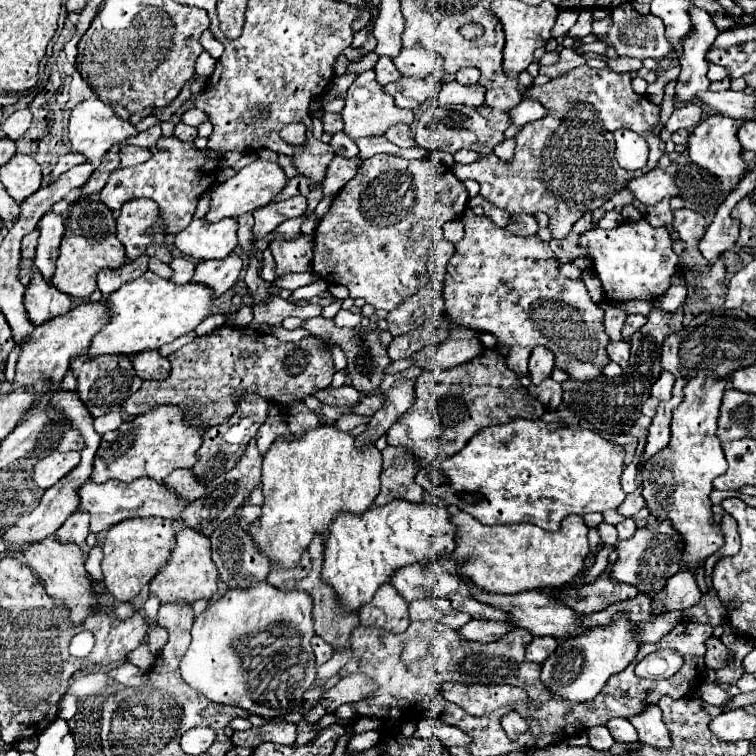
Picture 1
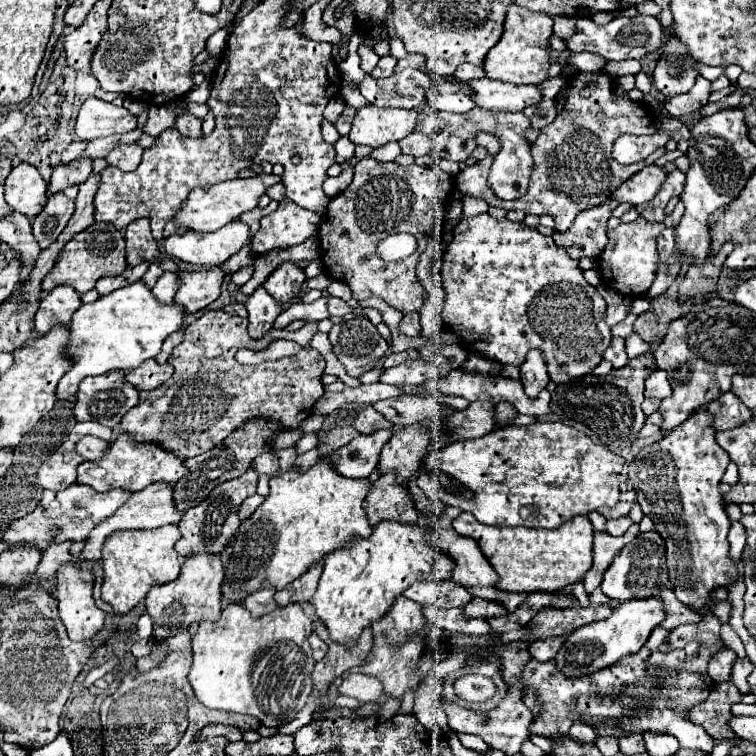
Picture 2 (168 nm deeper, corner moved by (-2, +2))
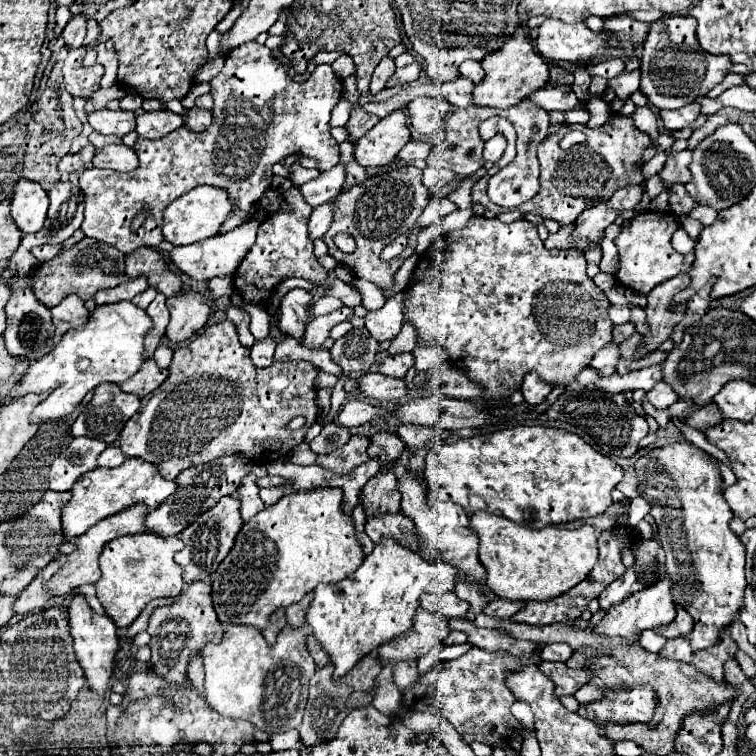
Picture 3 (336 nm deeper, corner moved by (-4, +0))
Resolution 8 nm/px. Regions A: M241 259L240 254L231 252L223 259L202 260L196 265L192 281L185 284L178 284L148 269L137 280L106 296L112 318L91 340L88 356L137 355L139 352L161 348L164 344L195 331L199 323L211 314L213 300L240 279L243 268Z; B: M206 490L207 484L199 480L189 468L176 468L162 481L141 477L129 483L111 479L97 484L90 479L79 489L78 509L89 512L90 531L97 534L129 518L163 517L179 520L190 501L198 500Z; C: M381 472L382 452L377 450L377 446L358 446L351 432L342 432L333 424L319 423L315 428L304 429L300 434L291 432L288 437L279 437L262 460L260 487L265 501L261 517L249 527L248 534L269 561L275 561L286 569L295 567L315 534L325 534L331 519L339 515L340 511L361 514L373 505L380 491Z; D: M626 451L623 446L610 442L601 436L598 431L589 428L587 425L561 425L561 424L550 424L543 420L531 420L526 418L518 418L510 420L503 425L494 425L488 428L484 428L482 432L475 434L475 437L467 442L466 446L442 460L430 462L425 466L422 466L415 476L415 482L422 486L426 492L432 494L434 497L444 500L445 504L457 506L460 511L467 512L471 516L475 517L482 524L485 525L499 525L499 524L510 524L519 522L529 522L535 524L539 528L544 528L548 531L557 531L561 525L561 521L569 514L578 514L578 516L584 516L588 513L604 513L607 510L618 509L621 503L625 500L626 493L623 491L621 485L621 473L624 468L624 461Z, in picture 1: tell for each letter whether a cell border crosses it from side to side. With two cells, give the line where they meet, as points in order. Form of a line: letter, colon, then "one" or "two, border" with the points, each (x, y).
A: two, border (192, 281), (205, 283), (212, 290), (214, 298)
B: two, border (161, 481), (175, 491), (189, 501)
C: one
D: one

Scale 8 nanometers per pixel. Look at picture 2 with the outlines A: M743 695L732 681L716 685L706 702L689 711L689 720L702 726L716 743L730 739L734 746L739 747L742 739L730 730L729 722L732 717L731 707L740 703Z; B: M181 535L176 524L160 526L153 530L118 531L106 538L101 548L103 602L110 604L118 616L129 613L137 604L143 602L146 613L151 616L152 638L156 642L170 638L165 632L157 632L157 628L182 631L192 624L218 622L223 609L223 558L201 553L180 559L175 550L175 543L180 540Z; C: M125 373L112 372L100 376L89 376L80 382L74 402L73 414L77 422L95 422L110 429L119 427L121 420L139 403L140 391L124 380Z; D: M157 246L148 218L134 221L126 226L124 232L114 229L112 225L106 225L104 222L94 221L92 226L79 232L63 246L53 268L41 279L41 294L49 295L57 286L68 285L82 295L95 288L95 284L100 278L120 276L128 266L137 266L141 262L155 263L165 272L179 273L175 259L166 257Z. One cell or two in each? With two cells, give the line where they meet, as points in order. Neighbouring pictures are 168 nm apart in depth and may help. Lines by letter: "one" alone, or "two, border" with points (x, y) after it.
A: one
B: two, border (183, 560), (178, 576), (172, 581), (155, 585), (146, 594), (143, 601)
C: one
D: two, border (123, 232), (125, 260), (128, 265)

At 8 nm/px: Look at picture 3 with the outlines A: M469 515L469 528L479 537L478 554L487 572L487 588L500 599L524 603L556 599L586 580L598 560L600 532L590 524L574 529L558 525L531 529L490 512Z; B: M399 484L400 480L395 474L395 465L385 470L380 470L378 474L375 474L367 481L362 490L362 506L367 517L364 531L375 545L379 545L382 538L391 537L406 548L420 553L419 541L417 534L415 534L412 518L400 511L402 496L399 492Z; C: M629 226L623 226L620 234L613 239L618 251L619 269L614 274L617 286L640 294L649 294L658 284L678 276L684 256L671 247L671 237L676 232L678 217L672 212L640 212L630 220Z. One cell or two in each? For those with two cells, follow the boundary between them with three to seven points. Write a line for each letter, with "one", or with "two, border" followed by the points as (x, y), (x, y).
A: one
B: two, border (400, 511), (392, 513), (380, 512), (366, 516)
C: one

